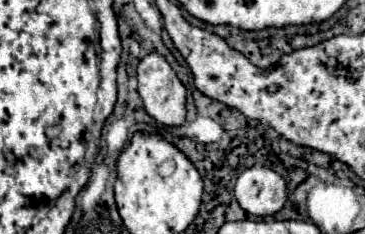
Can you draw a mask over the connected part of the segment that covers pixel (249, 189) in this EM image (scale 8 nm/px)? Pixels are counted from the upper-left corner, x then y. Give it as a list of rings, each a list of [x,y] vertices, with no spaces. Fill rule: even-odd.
[[[251,167],[237,177],[235,197],[247,213],[269,217],[283,209],[287,201],[287,183],[269,167]]]

